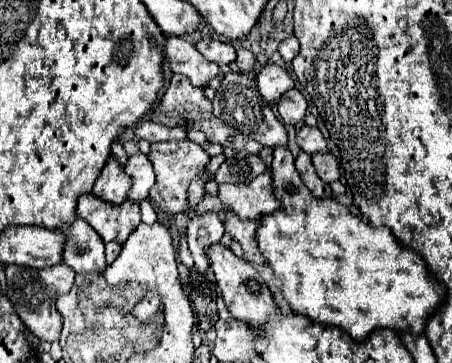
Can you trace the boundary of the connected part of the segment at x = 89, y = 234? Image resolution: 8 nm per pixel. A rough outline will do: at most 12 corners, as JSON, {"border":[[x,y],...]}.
{"border":[[84,219],[60,227],[62,261],[76,273],[106,269],[104,241]]}

